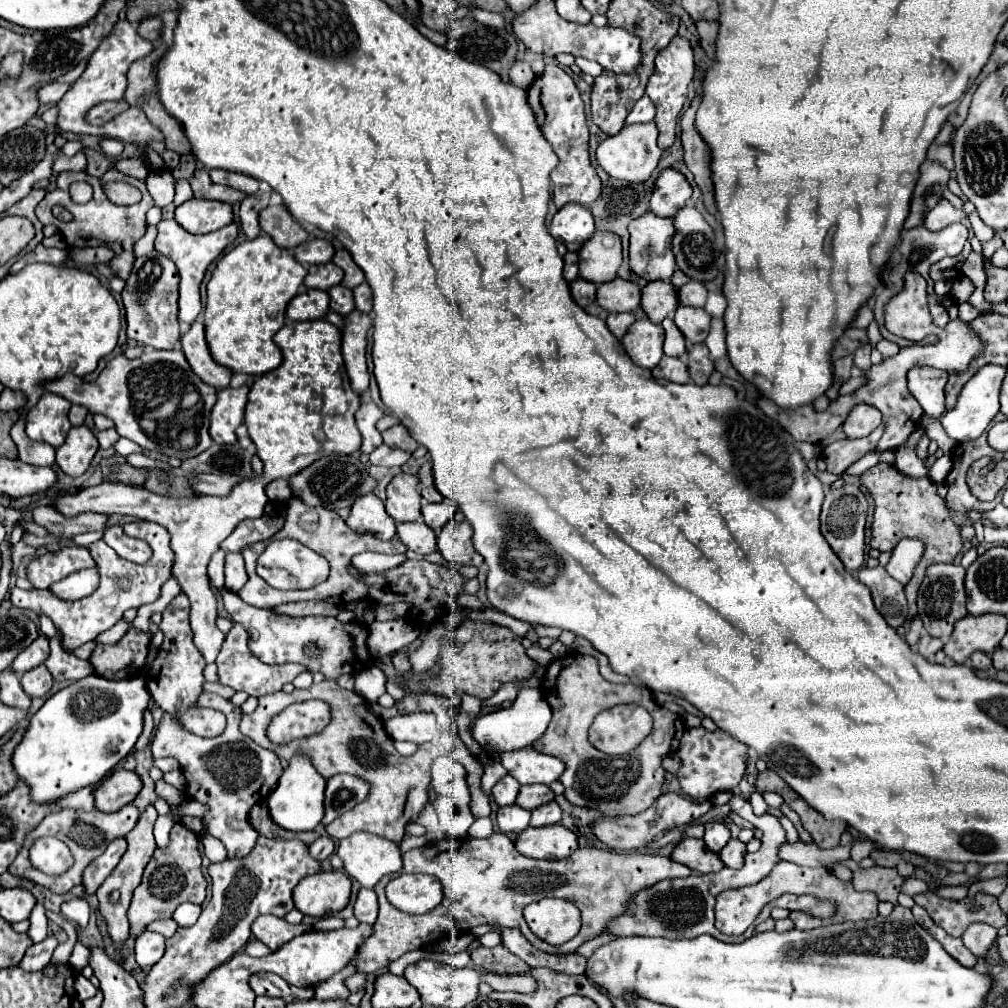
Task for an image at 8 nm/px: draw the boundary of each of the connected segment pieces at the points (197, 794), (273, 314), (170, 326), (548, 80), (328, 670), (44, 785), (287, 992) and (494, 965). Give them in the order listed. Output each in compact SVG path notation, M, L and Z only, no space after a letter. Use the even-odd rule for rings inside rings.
M203 693L197 703L199 707L221 711L227 717L225 731L219 737L203 739L187 733L171 715L165 713L151 743L151 751L153 757L175 757L181 763L181 771L187 779L187 797L207 803L211 809L205 817L201 817L201 821L209 827L209 833L225 845L229 859L243 859L251 853L259 839L259 833L247 821L247 813L255 803L263 801L271 793L283 773L283 765L273 751L259 747L239 731L243 715L241 707L215 693Z
M259 235L251 241L243 241L227 255L223 255L207 283L207 303L205 303L205 339L209 353L215 363L231 369L233 373L247 373L261 377L281 365L281 351L273 343L273 335L285 325L287 303L297 295L307 269L297 263L285 249L279 249L267 235Z
M153 251L151 257L137 257L127 287L123 289L123 305L127 311L127 337L153 349L171 349L179 341L179 323L177 323L177 287L179 273L175 263Z
M547 63L543 77L537 77L533 85L529 87L529 101L533 101L533 109L539 121L539 127L547 141L551 143L553 151L559 157L559 165L551 173L553 181L553 201L557 209L561 209L565 203L579 203L583 207L589 207L599 195L601 195L601 179L595 173L591 159L589 159L589 127L587 127L587 117L585 117L585 107L581 101L581 95L575 87L575 81L559 69L555 63ZM535 85L539 87L539 95L535 99L531 97L535 91Z
M219 589L225 609L229 617L235 623L241 623L245 631L249 633L249 647L251 653L267 663L267 665L281 665L281 663L303 663L309 667L309 671L321 671L325 679L337 679L343 673L343 665L351 663L353 655L353 639L347 629L343 629L343 623L339 623L333 617L289 617L289 615L277 615L273 611L257 609L247 603L243 603L237 593L231 593L227 589ZM315 645L317 655L311 657L307 653L307 647Z
M95 675L75 681L53 697L49 697L45 705L31 717L29 729L25 731L23 741L13 753L13 765L17 769L17 775L31 787L31 797L39 803L47 803L79 787L97 785L123 757L131 753L135 741L141 735L143 713L145 709L149 709L149 701L151 693L147 691L145 679L141 677L109 681Z
M255 973L249 979L251 989L255 991L255 995L269 995L269 997L279 997L283 1001L295 1001L295 999L311 999L313 997L313 989L299 989L299 987L291 987L285 979L281 979L275 973Z
M503 945L495 947L495 949L479 947L471 953L471 959L483 971L487 969L487 971L493 971L499 975L521 975L521 973L529 975L529 971L531 971L525 961L521 961L517 955L507 951Z

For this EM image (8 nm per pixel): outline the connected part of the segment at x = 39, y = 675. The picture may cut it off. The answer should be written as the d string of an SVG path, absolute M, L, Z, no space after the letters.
M39 665L21 675L21 687L29 697L43 697L53 685L53 677L45 665Z

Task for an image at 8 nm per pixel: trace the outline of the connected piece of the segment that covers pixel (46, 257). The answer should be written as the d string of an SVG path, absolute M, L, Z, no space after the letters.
M39 244L35 250L19 259L11 267L11 273L17 273L17 271L21 271L26 265L35 262L53 263L53 265L55 263L67 263L67 251L59 248L45 248L42 244Z

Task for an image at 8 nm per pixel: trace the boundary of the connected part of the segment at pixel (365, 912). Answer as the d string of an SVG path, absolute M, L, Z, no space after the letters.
M361 887L357 893L357 901L355 901L355 917L361 923L369 923L373 925L377 919L377 895L373 889Z

